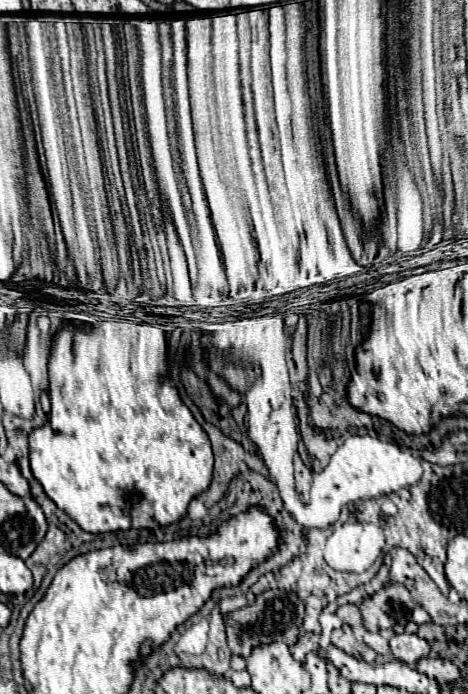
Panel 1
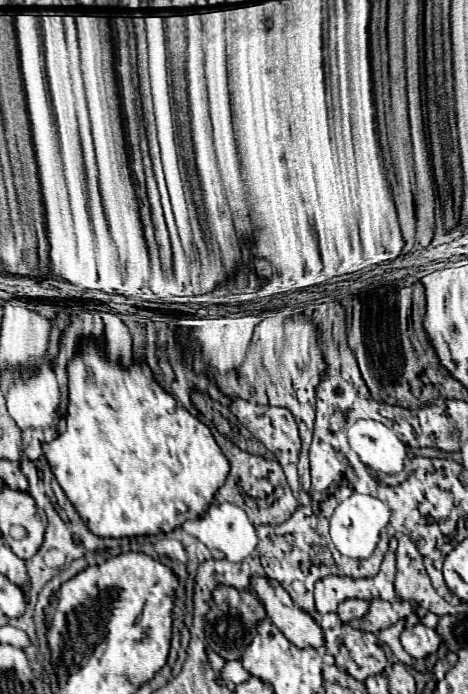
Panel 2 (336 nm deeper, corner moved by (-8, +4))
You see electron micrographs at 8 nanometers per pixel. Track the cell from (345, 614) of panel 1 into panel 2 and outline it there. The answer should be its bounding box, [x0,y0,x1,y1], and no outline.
[337,600,369,622]

